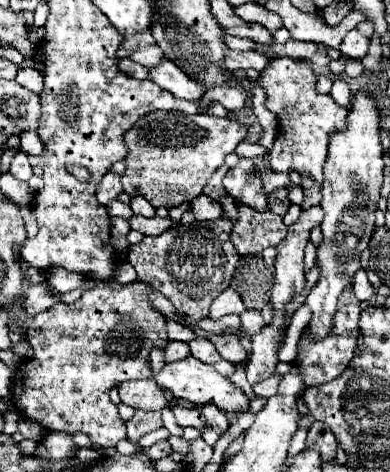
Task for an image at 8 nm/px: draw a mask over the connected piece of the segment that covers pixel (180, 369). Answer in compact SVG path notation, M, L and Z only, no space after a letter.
M187 357L181 361L175 361L173 365L165 365L159 373L159 377L155 377L155 381L159 383L159 387L169 389L173 393L173 397L177 399L185 399L191 401L195 405L215 405L225 413L243 413L249 409L249 397L245 395L245 391L237 385L233 385L227 377L219 375L211 365L195 359L195 357Z

